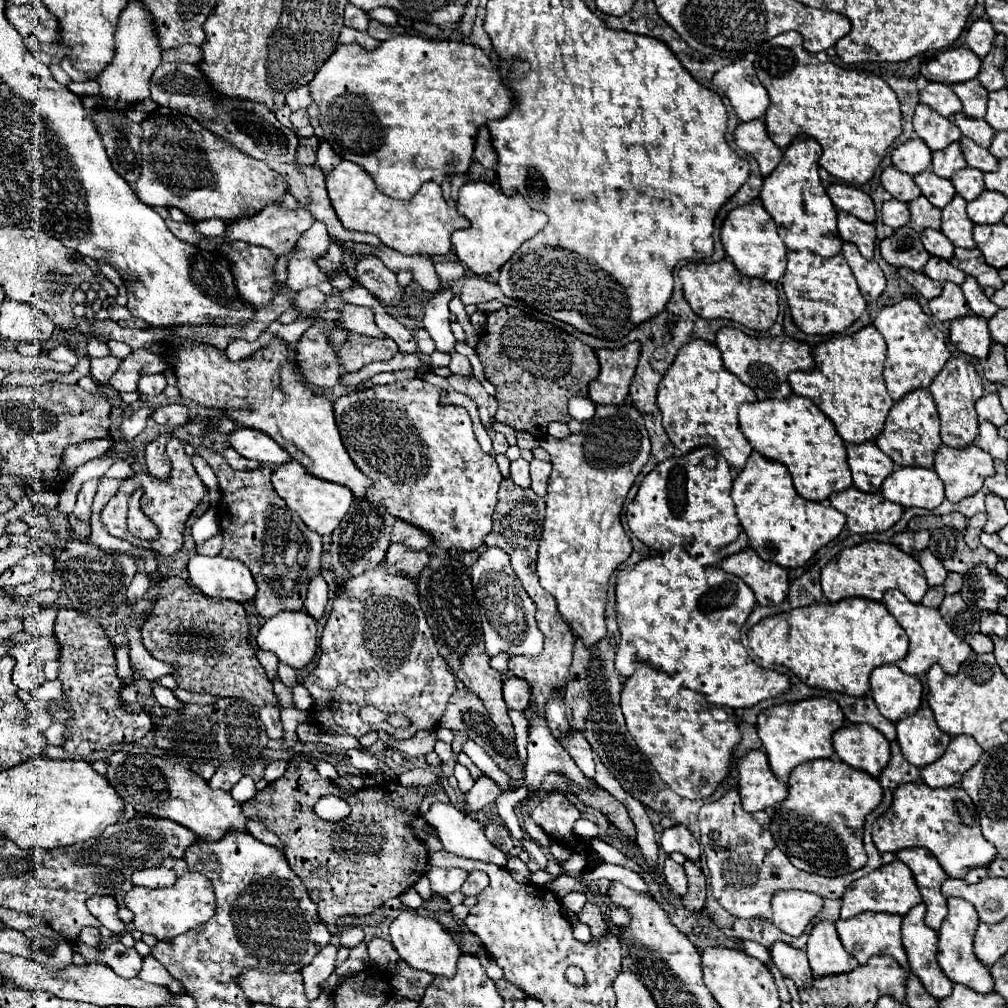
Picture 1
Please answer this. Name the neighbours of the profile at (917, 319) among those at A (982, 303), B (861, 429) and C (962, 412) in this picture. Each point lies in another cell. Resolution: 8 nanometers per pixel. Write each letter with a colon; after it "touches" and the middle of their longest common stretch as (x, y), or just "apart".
A: apart
B: touches (884, 360)
C: touches (939, 372)

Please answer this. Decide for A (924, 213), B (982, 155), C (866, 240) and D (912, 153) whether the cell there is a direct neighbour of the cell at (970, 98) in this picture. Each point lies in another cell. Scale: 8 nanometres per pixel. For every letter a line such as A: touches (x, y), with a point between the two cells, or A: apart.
A: apart
B: apart
C: apart
D: apart

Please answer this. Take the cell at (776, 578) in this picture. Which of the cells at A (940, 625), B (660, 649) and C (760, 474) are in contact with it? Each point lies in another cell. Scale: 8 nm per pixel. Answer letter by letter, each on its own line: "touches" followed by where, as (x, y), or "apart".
A: apart
B: touches (743, 581)
C: touches (766, 560)

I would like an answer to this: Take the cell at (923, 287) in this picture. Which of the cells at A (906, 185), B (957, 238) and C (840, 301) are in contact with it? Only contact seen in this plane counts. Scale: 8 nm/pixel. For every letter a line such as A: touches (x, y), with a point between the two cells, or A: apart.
A: apart
B: apart
C: apart

